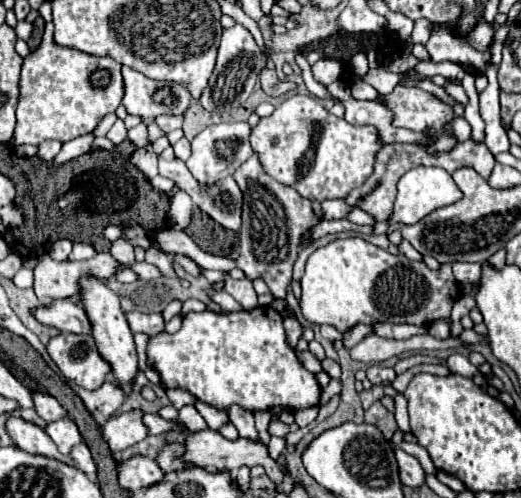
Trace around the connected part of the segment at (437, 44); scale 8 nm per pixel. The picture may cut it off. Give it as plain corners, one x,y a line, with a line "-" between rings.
435,24
435,26
437,26
435,32
439,32
439,36
431,36
429,42
425,44
425,48
431,54
431,60
435,60
435,62
455,60
463,66
471,66
471,68
483,72
489,52
477,52
467,44
467,40
453,36
453,32
449,28
445,28
441,24

